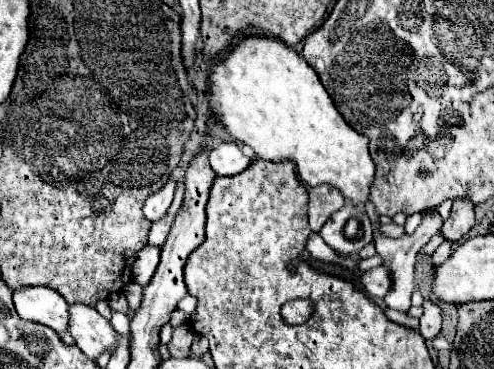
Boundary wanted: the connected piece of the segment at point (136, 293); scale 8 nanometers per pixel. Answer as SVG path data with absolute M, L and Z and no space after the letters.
M131 281L127 287L125 287L125 297L127 297L127 302L129 307L133 310L137 310L142 301L143 297L143 287L141 285L137 285L135 281Z

